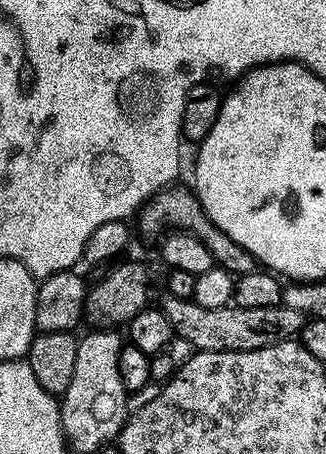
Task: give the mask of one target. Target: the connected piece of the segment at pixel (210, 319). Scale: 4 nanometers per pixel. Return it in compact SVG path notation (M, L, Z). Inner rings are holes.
M168 291L161 293L159 311L168 318L175 337L190 344L195 351L202 352L251 352L266 345L297 337L306 325L306 313L286 305L276 307L236 307L233 304L207 309L198 303L177 298Z

